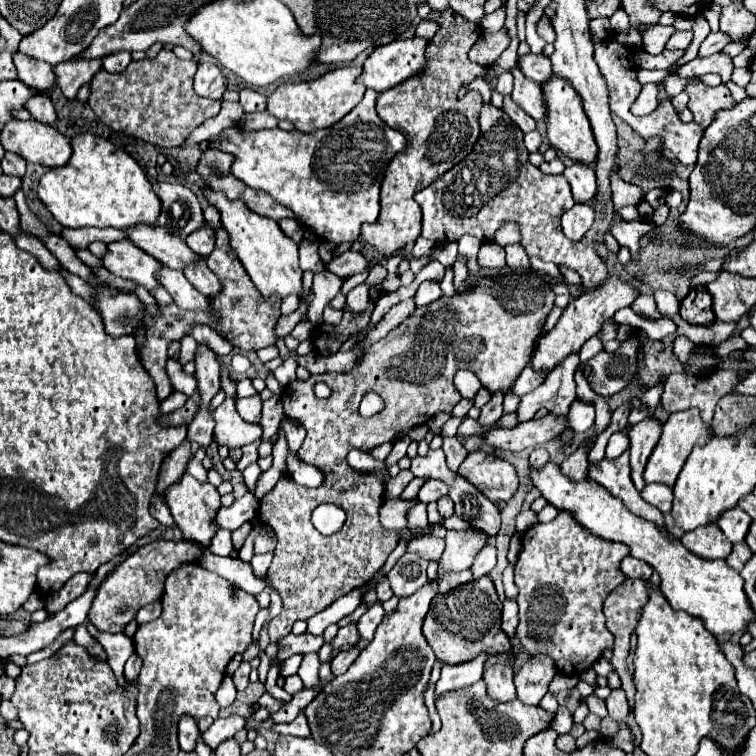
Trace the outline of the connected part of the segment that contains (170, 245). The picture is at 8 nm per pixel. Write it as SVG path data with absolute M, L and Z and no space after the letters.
M136 225L126 231L128 239L138 245L148 255L160 259L160 263L184 271L188 263L196 263L202 257L192 253L192 249L176 235L166 231L164 227L150 227L150 225Z

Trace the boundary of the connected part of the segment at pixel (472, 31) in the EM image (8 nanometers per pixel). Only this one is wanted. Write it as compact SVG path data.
M452 9L444 11L444 13L436 13L432 11L428 19L434 19L440 23L440 31L428 41L426 47L426 61L428 67L422 75L408 79L408 83L400 83L400 87L392 87L388 91L384 91L382 95L378 95L376 101L376 111L380 115L380 119L390 125L392 129L400 131L408 145L404 151L400 151L388 165L386 173L384 173L384 181L382 181L382 193L380 193L380 217L376 223L372 225L364 225L362 227L362 241L370 243L378 253L390 257L396 251L404 249L408 243L414 243L420 237L422 231L422 211L420 205L414 201L414 193L428 187L434 179L438 179L442 173L446 173L448 169L452 169L456 163L460 163L468 153L472 153L474 143L480 137L480 107L482 107L482 95L478 91L468 91L464 97L458 97L458 91L462 85L470 83L472 79L476 79L478 75L484 75L484 67L478 63L472 63L468 59L468 51L470 47L480 39L482 31L480 25L470 23L468 19L456 15Z

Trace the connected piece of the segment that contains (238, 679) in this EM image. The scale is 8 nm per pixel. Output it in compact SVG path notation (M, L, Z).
M242 661L240 663L240 667L236 669L236 673L232 675L232 679L234 679L234 685L236 685L236 689L238 691L244 691L246 687L248 687L248 683L250 683L250 679L248 679L248 675L250 675L250 663L246 663L246 661Z

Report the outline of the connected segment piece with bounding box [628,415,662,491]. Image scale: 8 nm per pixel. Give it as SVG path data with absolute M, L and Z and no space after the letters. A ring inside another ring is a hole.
M646 417L644 421L636 423L630 427L630 467L632 467L632 481L636 485L638 491L642 491L642 487L646 485L642 479L646 461L654 449L654 445L660 439L660 431L662 431L662 421L652 417Z

